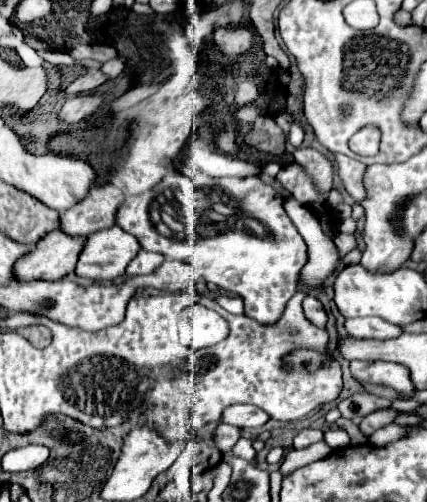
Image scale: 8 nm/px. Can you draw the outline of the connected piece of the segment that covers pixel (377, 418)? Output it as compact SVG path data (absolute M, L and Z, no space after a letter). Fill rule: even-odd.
M385 408L385 410L375 410L375 412L367 414L367 416L361 420L359 430L361 430L365 436L371 436L375 430L379 430L379 428L391 424L395 416L397 416L395 410L387 410L387 408Z

